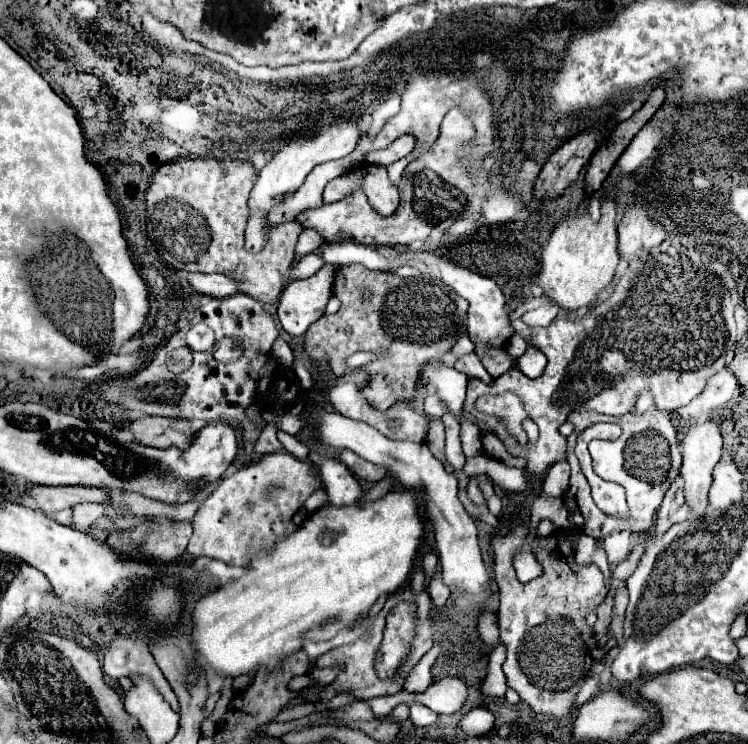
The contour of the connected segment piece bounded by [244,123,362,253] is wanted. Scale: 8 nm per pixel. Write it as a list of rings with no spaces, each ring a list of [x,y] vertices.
[[[340,123],[340,125],[330,125],[330,127],[322,127],[318,133],[308,135],[308,137],[298,137],[294,141],[290,141],[280,153],[274,155],[274,159],[258,173],[258,181],[250,193],[250,217],[248,217],[248,225],[246,225],[246,241],[244,247],[250,253],[258,253],[264,249],[266,241],[268,241],[268,213],[274,205],[278,205],[284,197],[290,197],[306,179],[306,175],[312,171],[312,167],[332,161],[332,159],[340,159],[344,155],[348,155],[356,143],[358,143],[358,135],[362,133],[362,129],[356,123]]]

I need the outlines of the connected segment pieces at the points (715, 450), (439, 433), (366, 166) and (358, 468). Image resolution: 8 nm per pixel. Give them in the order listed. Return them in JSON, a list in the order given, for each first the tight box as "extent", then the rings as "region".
[{"extent":[680,421,722,519],"region":[[[706,421],[704,425],[690,425],[686,431],[686,437],[682,442],[683,461],[680,467],[680,475],[684,479],[684,497],[686,505],[692,511],[694,519],[702,519],[702,513],[706,511],[708,505],[708,491],[712,485],[712,471],[716,463],[720,461],[722,453],[722,435],[716,423]]]},{"extent":[426,421,452,471],"region":[[[442,421],[430,423],[428,435],[426,435],[426,445],[432,451],[432,455],[444,463],[446,471],[452,471],[452,465],[446,461],[446,455],[444,455],[444,425],[442,425]]]},{"extent":[324,163,400,217],"region":[[[362,163],[350,173],[332,179],[324,189],[324,203],[334,203],[338,199],[352,195],[354,191],[364,191],[368,203],[382,217],[392,215],[400,203],[398,189],[390,183],[386,167],[370,163]]]},{"extent":[340,449,386,481],"region":[[[349,449],[342,451],[340,459],[344,461],[346,467],[348,467],[358,479],[364,479],[364,481],[380,481],[380,479],[386,475],[386,469],[384,469],[384,467],[378,467],[378,465],[362,459]]]}]

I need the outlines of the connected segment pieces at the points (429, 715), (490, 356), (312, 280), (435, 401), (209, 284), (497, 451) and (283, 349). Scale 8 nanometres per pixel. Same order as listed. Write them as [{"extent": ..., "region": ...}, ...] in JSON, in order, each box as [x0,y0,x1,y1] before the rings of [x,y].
[{"extent":[408,703,438,727],"region":[[[408,703],[410,705],[410,721],[416,725],[416,727],[430,727],[432,723],[436,723],[438,715],[428,709],[426,705],[422,703]]]},{"extent":[474,343,514,379],"region":[[[478,343],[478,345],[474,347],[474,351],[476,351],[478,359],[482,361],[482,365],[486,367],[486,371],[488,371],[494,379],[514,367],[512,355],[510,355],[506,349],[502,349],[502,347],[498,349],[498,347],[492,347],[492,345],[486,345],[486,343]]]},{"extent":[278,265,336,337],"region":[[[324,265],[316,275],[292,281],[280,295],[278,319],[292,337],[302,337],[324,315],[326,303],[332,297],[336,269],[336,265]]]},{"extent":[424,393,444,417],"region":[[[434,393],[426,395],[426,399],[424,399],[424,413],[432,415],[432,417],[442,417],[444,415],[444,407],[442,407],[438,395],[434,395]]]},{"extent":[188,273,240,297],"region":[[[190,273],[188,281],[198,293],[212,295],[212,297],[228,297],[240,291],[238,283],[226,275],[204,275],[204,273]]]},{"extent":[481,434,526,468],"region":[[[486,434],[481,440],[483,448],[507,466],[523,468],[526,464],[526,459],[511,456],[508,452],[506,452],[506,449],[501,441],[497,439],[498,438],[492,434]]]},{"extent":[271,337,294,367],"region":[[[279,337],[273,344],[271,353],[277,358],[281,364],[290,367],[293,363],[294,357],[290,346],[281,337]]]}]

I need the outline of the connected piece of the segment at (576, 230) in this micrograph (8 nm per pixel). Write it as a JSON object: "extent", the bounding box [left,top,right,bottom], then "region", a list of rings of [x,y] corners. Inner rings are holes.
{"extent":[538,201,618,311],"region":[[[614,201],[602,203],[602,217],[598,223],[590,219],[588,213],[570,213],[570,223],[562,223],[552,231],[548,245],[542,251],[542,271],[538,277],[538,285],[544,295],[564,311],[578,311],[582,307],[590,307],[596,303],[598,295],[610,285],[614,277],[614,269],[618,265],[618,233],[616,233],[616,207]]]}

